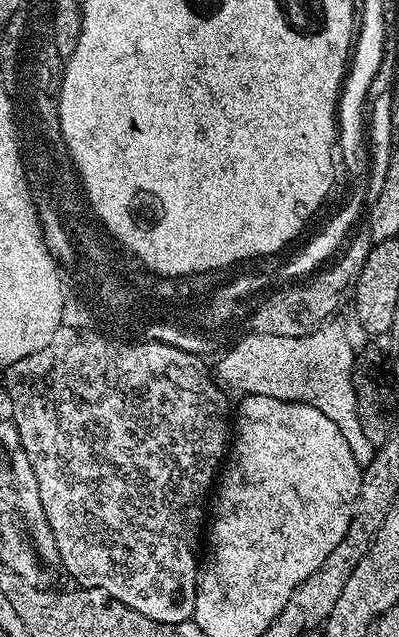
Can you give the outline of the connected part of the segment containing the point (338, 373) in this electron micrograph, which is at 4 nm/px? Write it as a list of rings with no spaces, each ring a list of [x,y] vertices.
[[[326,323],[309,336],[299,338],[283,338],[262,332],[248,334],[237,345],[233,344],[221,361],[216,361],[215,376],[223,382],[245,388],[253,395],[267,394],[267,398],[294,400],[323,410],[323,414],[343,430],[343,438],[347,438],[347,446],[351,446],[355,454],[355,462],[364,466],[372,462],[375,446],[367,442],[363,426],[359,426],[353,389],[355,351],[344,326],[333,323]]]

